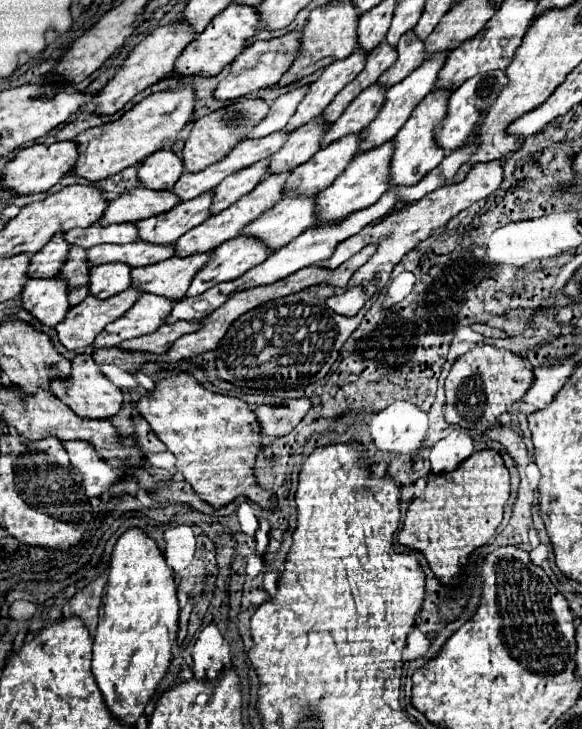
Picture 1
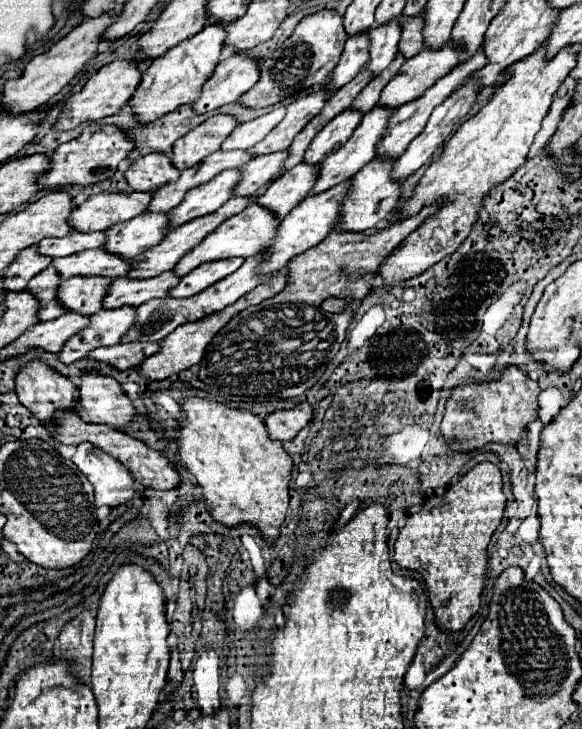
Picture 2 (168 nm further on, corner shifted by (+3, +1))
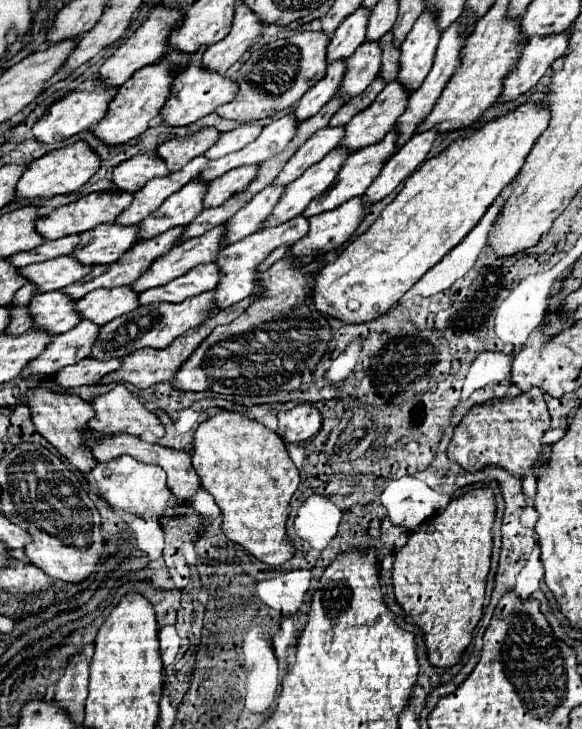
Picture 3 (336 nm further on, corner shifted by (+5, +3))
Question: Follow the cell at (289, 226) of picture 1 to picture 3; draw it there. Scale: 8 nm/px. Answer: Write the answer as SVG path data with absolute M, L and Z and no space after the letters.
M218 225L202 237L182 241L172 251L158 257L158 261L152 263L152 267L132 285L132 289L142 293L146 289L170 283L172 279L188 273L196 265L212 263L218 257L218 251L224 247L224 235L226 225Z

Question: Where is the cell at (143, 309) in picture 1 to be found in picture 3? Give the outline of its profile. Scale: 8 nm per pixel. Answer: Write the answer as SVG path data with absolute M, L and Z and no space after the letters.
M80 321L74 329L56 335L46 351L30 361L30 365L22 371L22 377L28 375L54 375L56 371L78 363L80 359L90 355L90 349L94 347L94 341L98 339L100 325L94 325L94 321Z

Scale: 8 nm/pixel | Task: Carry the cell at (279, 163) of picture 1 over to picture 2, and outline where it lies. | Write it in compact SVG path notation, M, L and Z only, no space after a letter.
M278 151L272 155L264 155L264 157L256 157L252 161L248 161L246 165L240 167L240 181L236 183L232 195L234 197L242 197L242 195L252 195L256 193L260 187L268 185L268 181L280 173L280 167L286 159L288 151Z

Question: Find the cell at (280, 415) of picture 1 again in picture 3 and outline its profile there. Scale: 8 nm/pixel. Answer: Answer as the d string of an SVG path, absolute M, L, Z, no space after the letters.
M308 403L278 413L278 429L286 443L298 443L314 437L320 425L322 425L322 417L318 409Z

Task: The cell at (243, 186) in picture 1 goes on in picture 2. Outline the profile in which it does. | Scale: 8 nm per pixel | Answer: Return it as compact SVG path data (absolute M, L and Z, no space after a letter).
M228 169L216 175L216 179L210 179L208 183L202 183L200 187L192 187L180 207L174 207L172 213L168 213L168 227L180 227L196 217L214 213L222 207L224 201L232 197L232 187L238 183L240 171Z

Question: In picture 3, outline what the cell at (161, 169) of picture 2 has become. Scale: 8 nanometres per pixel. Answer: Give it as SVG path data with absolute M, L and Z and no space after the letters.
M134 155L134 157L122 161L114 169L112 181L114 181L116 189L136 193L150 179L166 177L166 175L170 175L170 171L166 169L164 161L158 155Z

